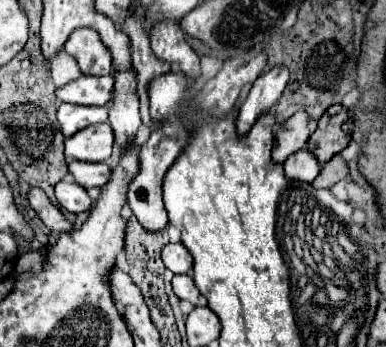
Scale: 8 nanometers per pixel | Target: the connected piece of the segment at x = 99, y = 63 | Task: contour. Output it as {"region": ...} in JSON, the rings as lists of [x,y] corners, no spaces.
{"region":[[[91,28],[75,30],[65,42],[65,52],[77,60],[83,74],[91,76],[111,74],[111,56],[103,46],[99,34]]]}

